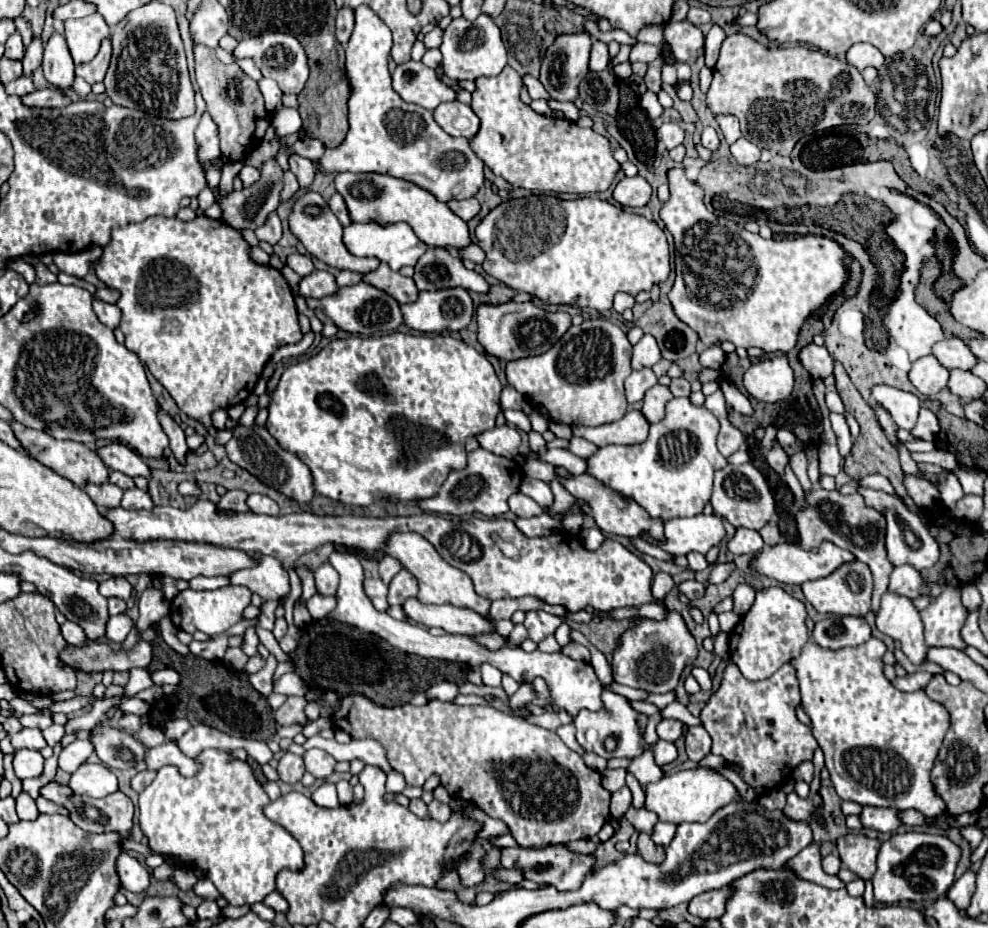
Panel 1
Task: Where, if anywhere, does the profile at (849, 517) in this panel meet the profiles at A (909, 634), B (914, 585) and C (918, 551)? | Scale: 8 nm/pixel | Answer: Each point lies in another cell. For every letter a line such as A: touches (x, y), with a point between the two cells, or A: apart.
A: touches (880, 601)
B: touches (889, 577)
C: touches (885, 524)

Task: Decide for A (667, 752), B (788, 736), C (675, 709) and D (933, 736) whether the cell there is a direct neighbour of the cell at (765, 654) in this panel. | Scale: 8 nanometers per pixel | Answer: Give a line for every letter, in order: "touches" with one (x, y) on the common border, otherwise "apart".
A: apart
B: touches (756, 680)
C: apart
D: touches (800, 651)

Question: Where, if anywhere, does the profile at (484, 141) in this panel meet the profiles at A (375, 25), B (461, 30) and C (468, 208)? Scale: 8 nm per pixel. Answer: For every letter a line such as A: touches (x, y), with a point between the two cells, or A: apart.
A: touches (476, 153)
B: touches (491, 75)
C: apart

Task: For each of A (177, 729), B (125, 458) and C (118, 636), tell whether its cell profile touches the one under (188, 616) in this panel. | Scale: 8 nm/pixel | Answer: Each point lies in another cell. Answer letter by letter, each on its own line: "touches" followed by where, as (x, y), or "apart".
A: apart
B: apart
C: apart

